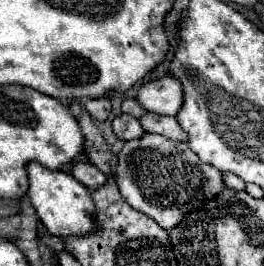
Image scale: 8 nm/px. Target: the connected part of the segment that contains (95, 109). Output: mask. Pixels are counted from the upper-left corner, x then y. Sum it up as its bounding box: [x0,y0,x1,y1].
[84,97,112,121]

